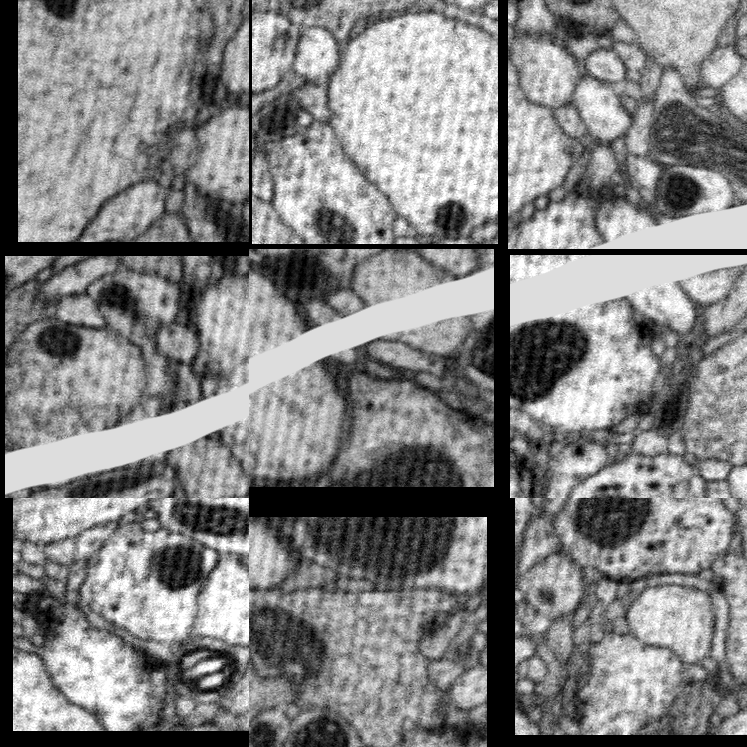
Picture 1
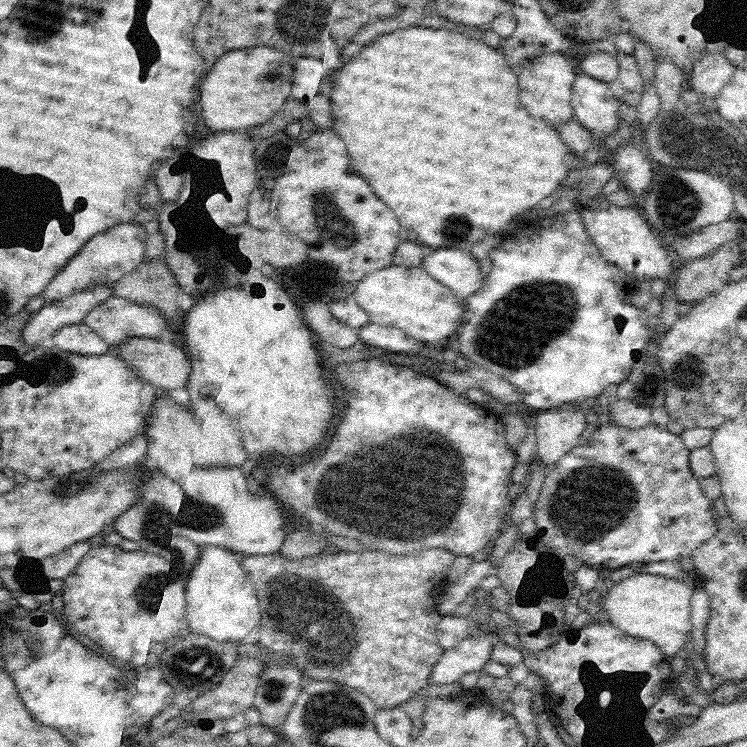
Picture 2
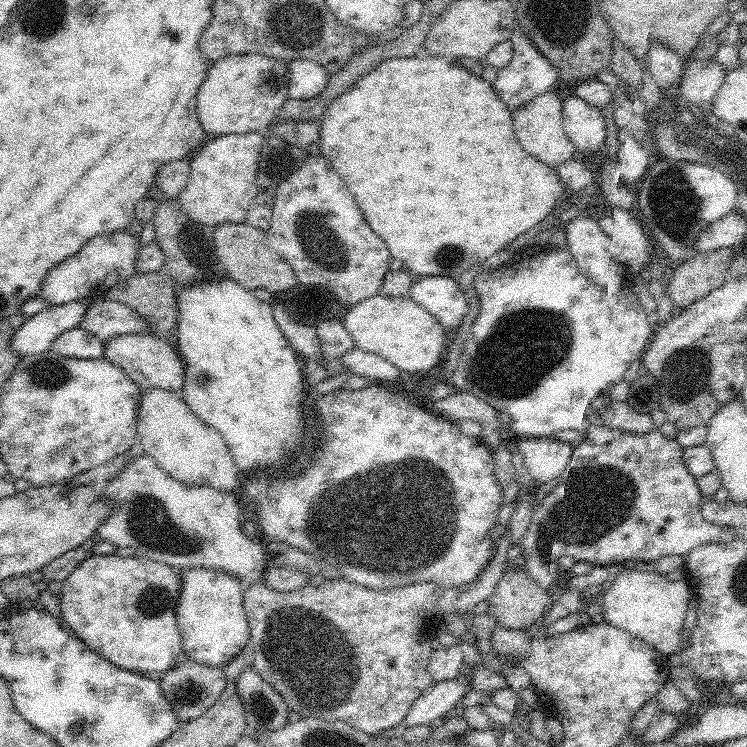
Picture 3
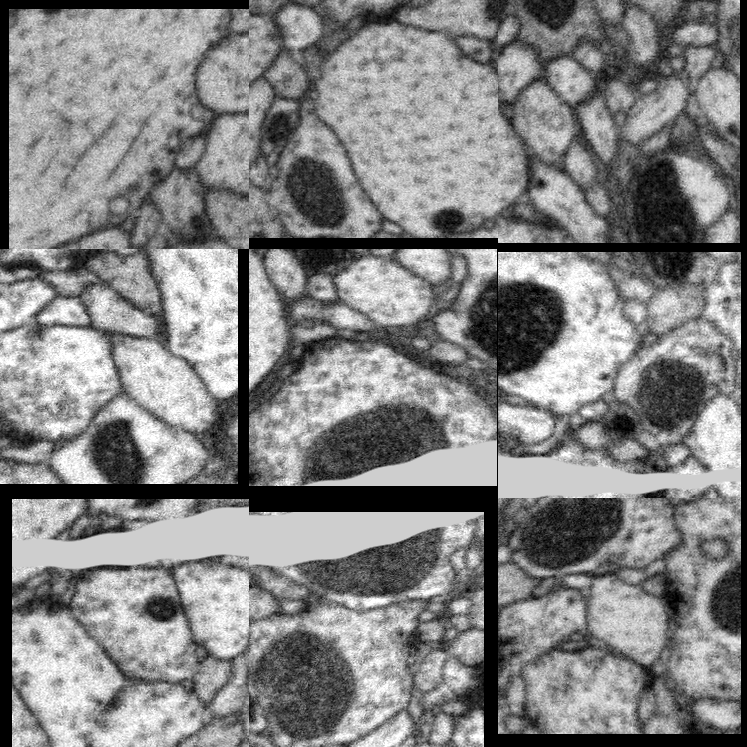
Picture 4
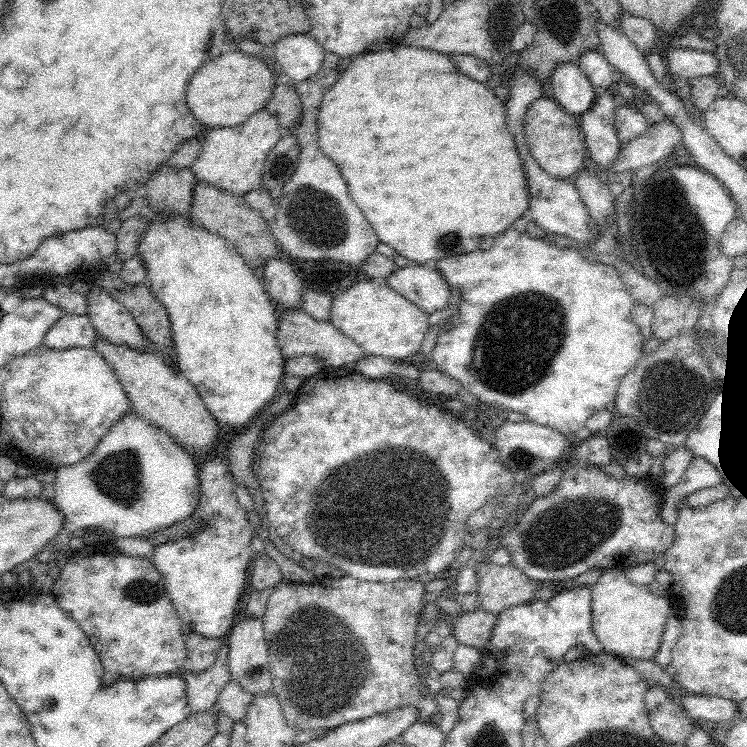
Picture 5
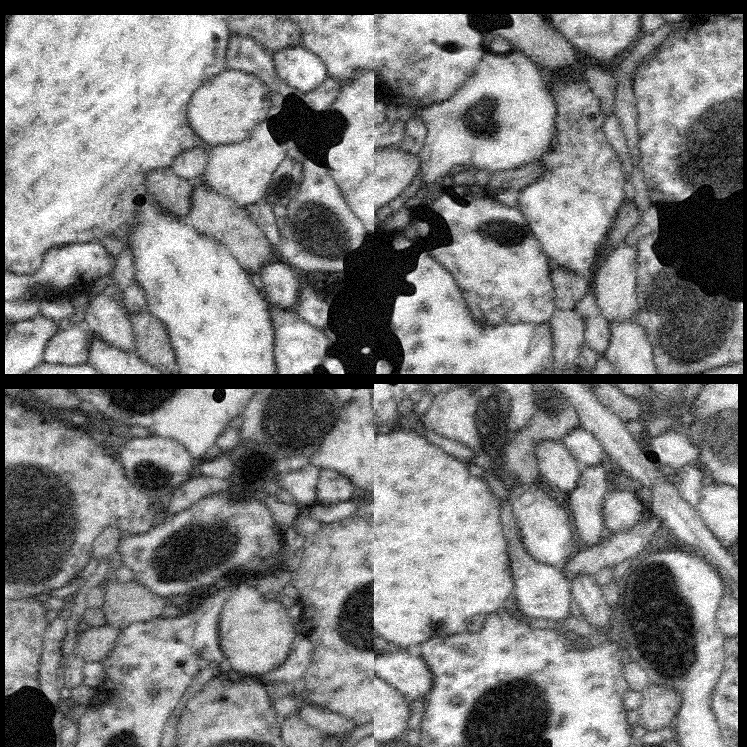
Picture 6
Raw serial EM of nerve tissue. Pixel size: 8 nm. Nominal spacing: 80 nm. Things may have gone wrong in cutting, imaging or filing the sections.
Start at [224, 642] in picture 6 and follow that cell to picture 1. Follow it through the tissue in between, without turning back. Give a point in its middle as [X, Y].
[678, 618]

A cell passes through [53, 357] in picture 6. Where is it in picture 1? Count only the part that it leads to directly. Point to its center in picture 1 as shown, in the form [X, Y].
[79, 310]

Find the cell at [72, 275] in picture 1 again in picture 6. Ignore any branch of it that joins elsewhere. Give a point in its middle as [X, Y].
[22, 350]

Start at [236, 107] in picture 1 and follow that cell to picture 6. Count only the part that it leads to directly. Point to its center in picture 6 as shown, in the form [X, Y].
[243, 170]

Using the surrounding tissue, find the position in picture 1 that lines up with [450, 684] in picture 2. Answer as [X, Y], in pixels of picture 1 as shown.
[440, 729]

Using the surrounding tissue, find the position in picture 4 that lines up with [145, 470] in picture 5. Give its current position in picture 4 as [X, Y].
[132, 440]

